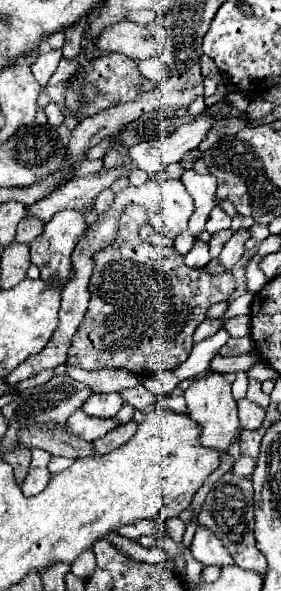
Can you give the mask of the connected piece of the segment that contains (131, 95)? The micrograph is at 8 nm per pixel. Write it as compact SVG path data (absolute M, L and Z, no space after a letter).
M110 53L110 55L104 55L104 57L98 57L98 59L92 59L88 65L86 65L86 75L84 75L84 81L86 81L86 87L84 87L84 97L88 99L88 105L86 105L86 111L84 115L78 111L78 95L74 91L76 87L76 81L78 81L78 75L72 77L72 83L68 85L68 93L66 93L66 107L78 117L90 117L94 113L98 113L100 109L108 109L108 107L114 107L114 105L120 105L120 103L126 103L126 101L134 101L142 95L142 81L144 81L144 75L138 71L138 63L126 55L120 55L120 53Z

